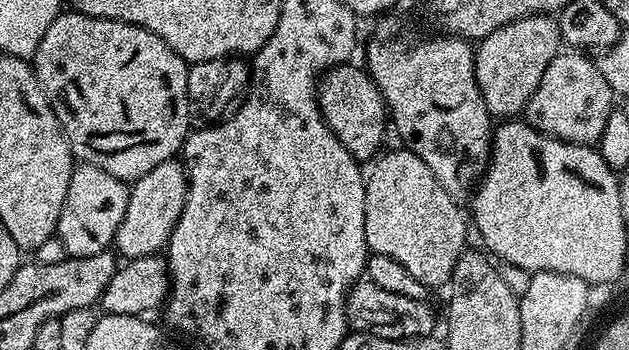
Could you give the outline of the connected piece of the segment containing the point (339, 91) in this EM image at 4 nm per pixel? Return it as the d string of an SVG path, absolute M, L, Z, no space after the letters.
M348 62L327 69L319 82L319 109L329 130L337 134L341 146L345 146L356 160L371 162L384 147L383 135L389 132L389 109L383 102L379 87L371 81L371 73L360 65L359 68L355 62Z

